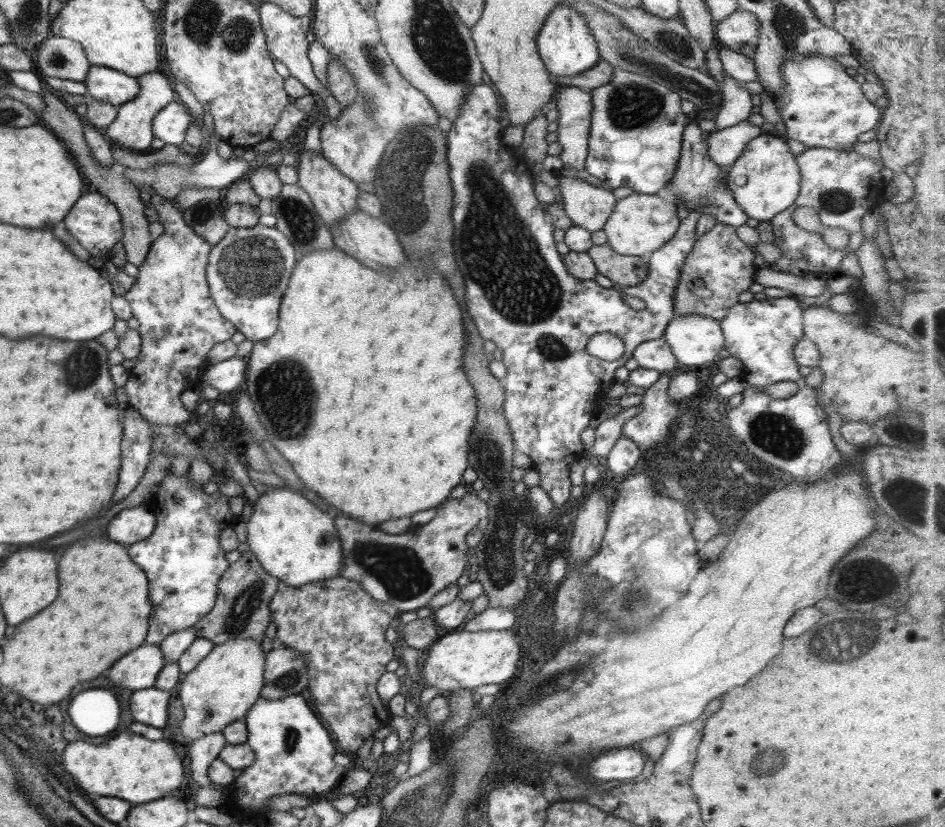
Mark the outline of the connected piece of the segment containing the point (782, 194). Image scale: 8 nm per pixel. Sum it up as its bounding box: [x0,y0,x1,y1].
[727,133,801,222]

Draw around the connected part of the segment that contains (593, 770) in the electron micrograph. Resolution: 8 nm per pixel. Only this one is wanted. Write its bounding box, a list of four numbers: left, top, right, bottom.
[588,748,645,782]

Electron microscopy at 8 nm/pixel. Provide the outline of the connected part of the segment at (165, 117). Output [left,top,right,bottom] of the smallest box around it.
[153,99,193,145]

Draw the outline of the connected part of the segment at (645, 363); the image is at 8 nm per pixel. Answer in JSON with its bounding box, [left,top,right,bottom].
[633,338,681,375]

